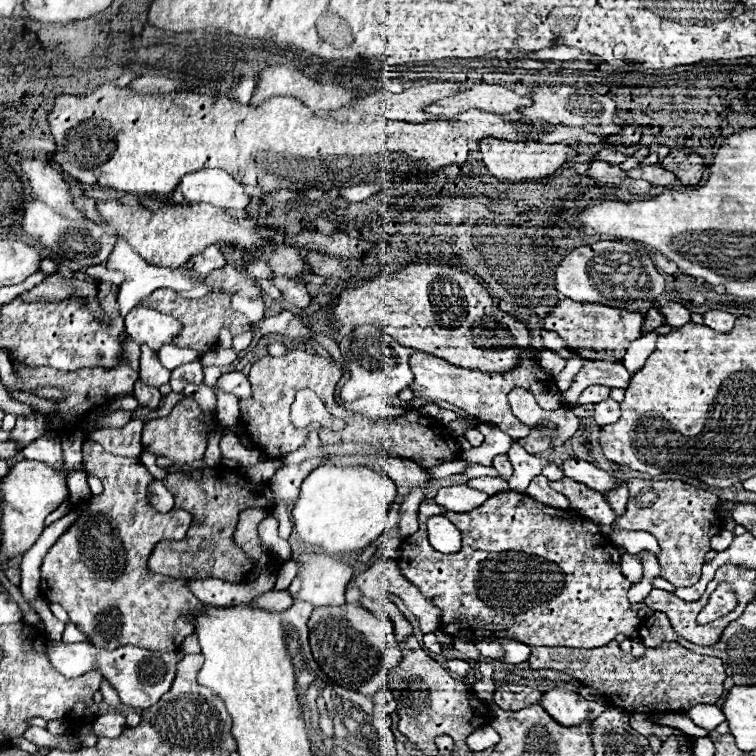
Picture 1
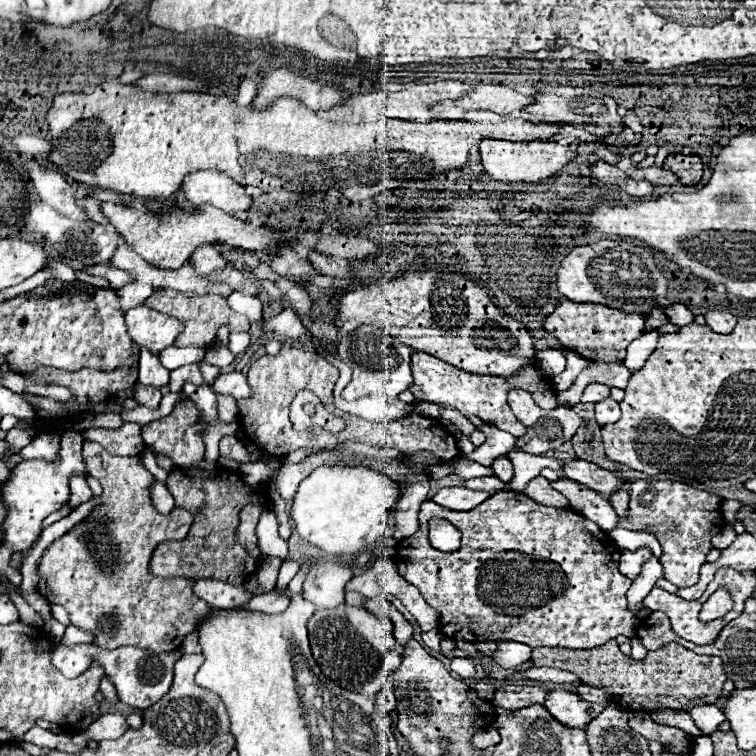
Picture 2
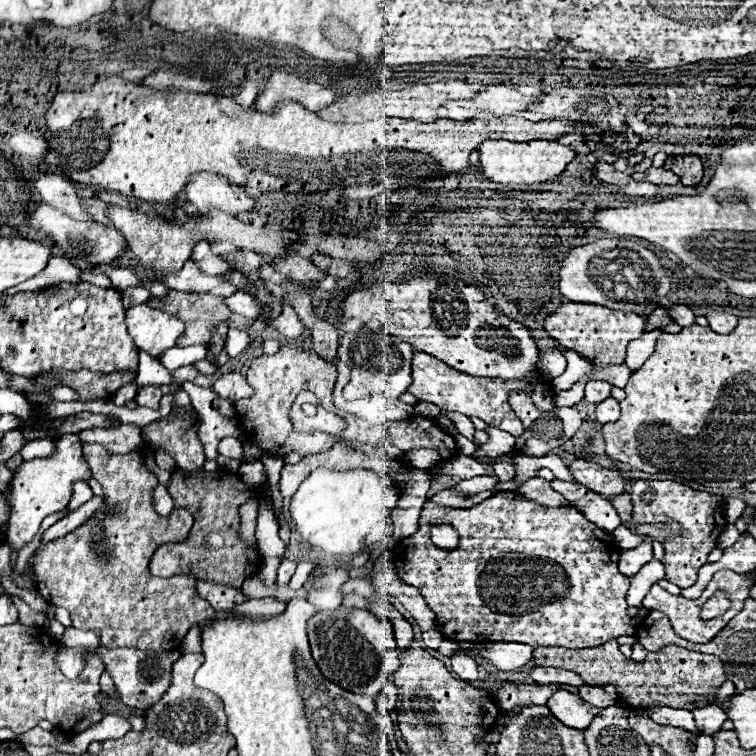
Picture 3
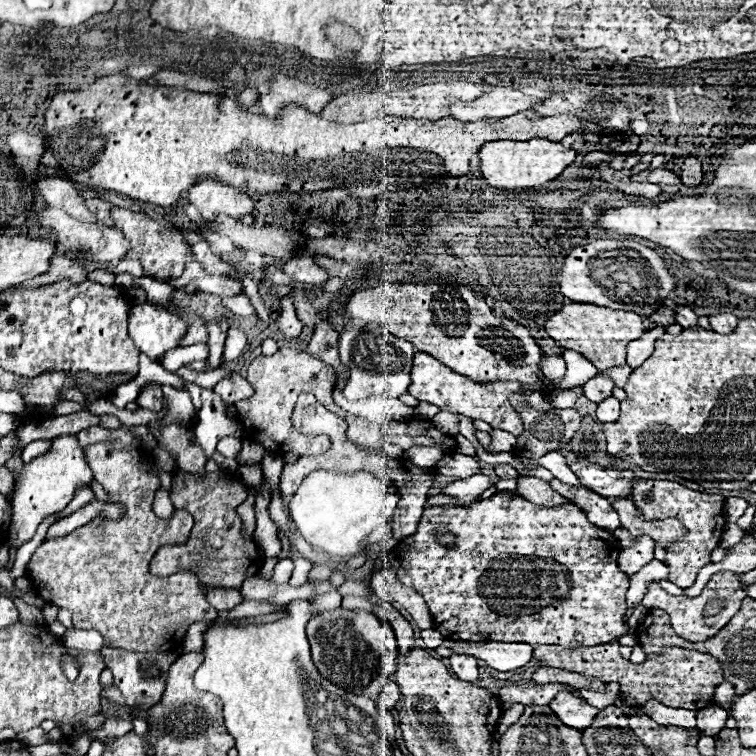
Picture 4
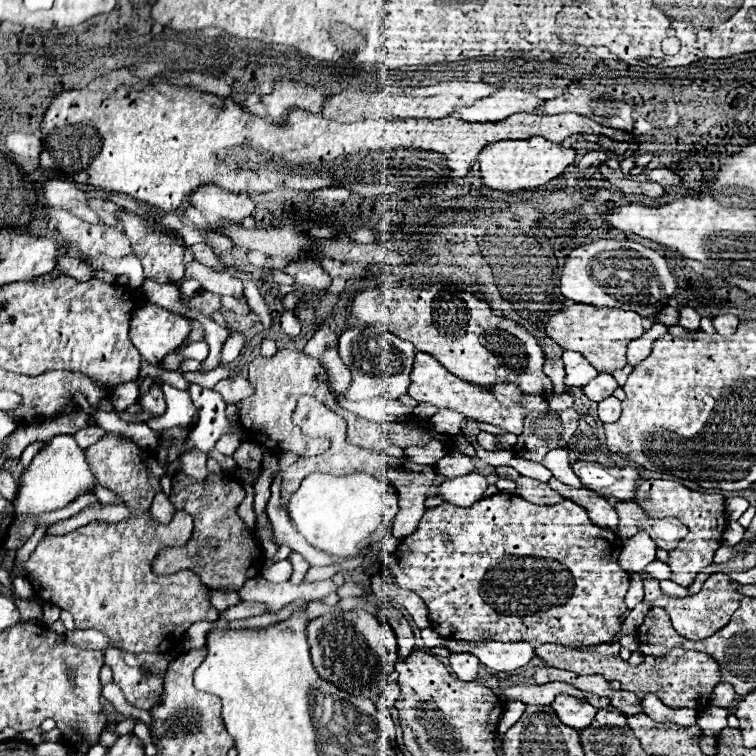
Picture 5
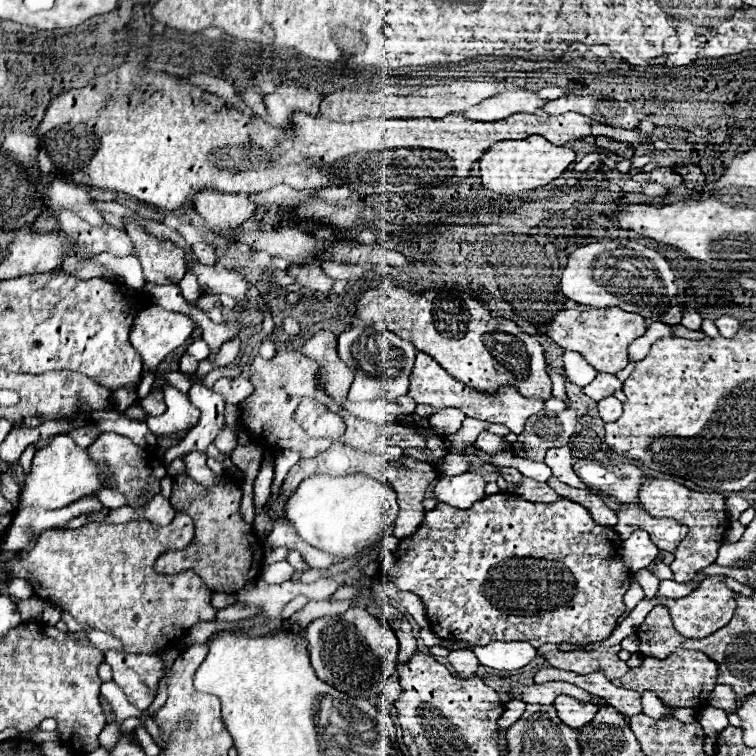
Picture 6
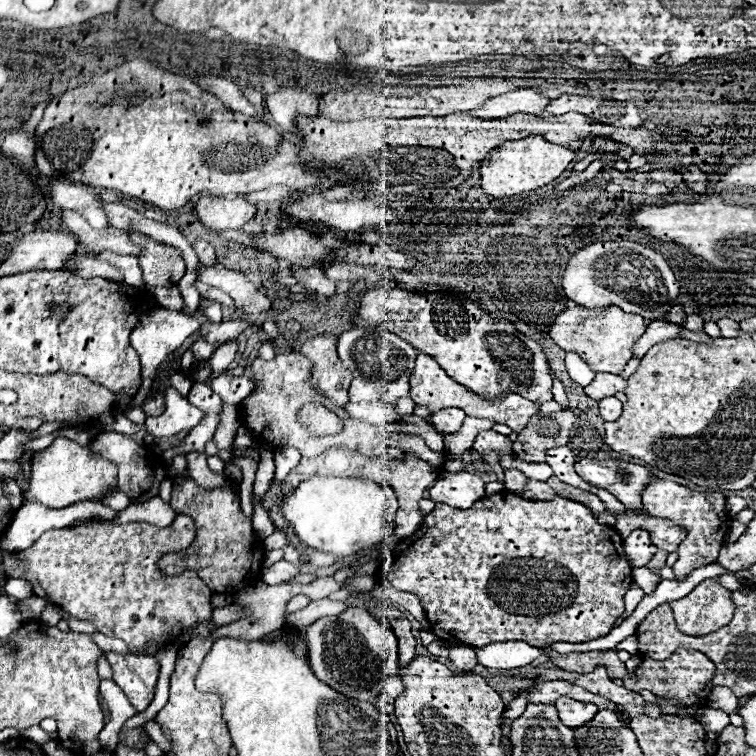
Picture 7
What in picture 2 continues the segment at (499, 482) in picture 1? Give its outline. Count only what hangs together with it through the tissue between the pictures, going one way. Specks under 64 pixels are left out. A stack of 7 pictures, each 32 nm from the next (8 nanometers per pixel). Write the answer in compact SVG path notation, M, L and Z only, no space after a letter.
M496 476L472 478L472 480L466 480L462 486L464 486L464 488L470 488L470 490L482 490L482 492L490 492L490 494L496 494L496 492L506 490L506 482L502 482L502 480L500 480L500 478L496 478Z

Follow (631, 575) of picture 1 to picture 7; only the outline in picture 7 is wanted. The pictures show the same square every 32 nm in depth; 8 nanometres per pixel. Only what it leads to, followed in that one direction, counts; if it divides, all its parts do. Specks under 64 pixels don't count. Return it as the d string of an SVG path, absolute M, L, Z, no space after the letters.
M636 530L624 540L624 554L630 568L644 568L652 560L654 552L656 548L650 542L646 530Z

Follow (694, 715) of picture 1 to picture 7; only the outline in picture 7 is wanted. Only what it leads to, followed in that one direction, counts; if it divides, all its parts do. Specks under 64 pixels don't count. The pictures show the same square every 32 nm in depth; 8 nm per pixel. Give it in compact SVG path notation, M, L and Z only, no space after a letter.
M706 708L700 722L702 722L708 736L718 736L730 724L728 714L724 710L716 710L716 708Z

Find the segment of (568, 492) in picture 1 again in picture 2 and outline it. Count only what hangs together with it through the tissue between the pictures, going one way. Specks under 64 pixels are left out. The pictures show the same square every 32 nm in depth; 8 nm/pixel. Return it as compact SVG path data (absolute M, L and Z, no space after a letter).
M560 478L560 480L552 482L552 488L558 490L560 494L564 494L572 502L572 508L576 512L580 512L588 520L596 522L602 530L616 528L618 516L616 516L614 508L610 506L610 502L602 494L598 494L578 482L572 482L570 478Z

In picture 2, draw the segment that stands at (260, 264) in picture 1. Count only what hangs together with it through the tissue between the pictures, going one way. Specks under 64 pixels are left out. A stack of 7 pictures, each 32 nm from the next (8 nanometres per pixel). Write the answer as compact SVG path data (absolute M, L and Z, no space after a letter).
M260 262L260 264L254 266L250 272L252 272L252 276L258 278L258 280L278 280L278 278L280 278L278 274L272 272L272 268L270 268L266 262Z

